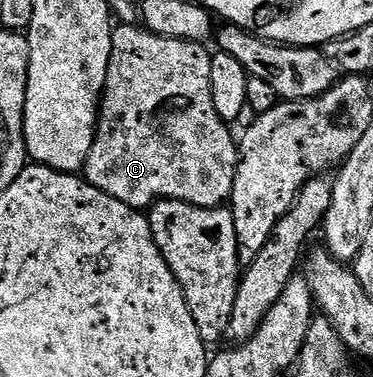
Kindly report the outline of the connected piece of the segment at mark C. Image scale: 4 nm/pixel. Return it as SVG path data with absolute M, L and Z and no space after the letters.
M121 25L113 33L113 52L107 69L105 90L101 92L101 105L97 117L97 136L93 138L91 153L83 168L83 178L95 189L115 197L115 201L123 201L123 205L148 209L163 199L178 199L180 203L190 203L196 207L220 207L233 193L239 147L232 135L230 124L224 123L215 113L215 101L211 101L211 61L213 55L208 46L192 43L186 39L172 39L156 35L154 31L145 30L141 25Z

